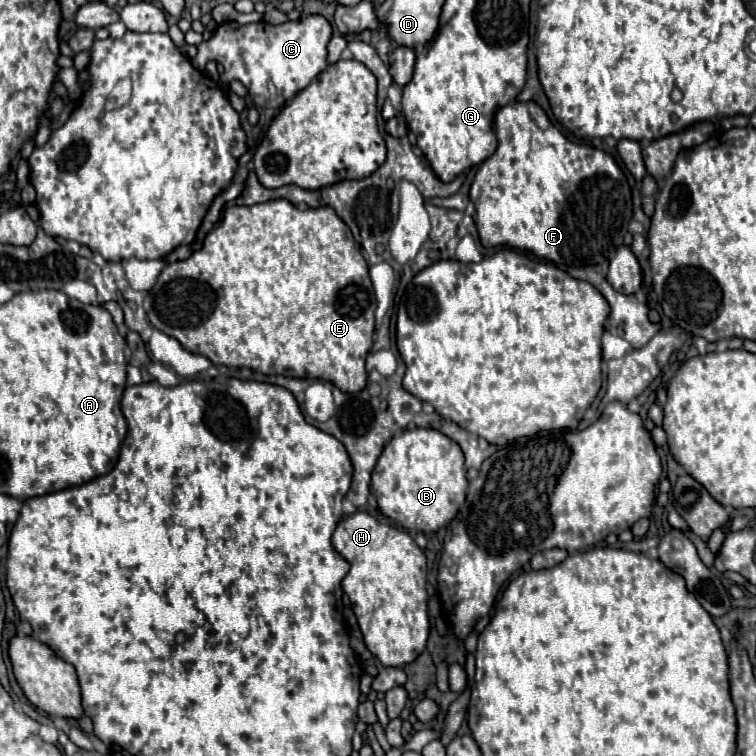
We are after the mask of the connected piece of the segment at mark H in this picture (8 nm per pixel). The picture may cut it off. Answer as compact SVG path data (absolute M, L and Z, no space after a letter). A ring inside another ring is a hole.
M358 510L352 516L344 516L332 536L334 550L350 564L350 572L342 580L342 590L348 594L352 602L352 610L358 618L358 626L364 636L366 648L378 658L382 666L394 666L400 668L404 664L410 664L416 660L428 640L430 622L428 622L428 594L426 594L426 556L418 548L412 536L408 536L406 530L392 526L392 524L380 524L376 518L372 518L368 512Z

